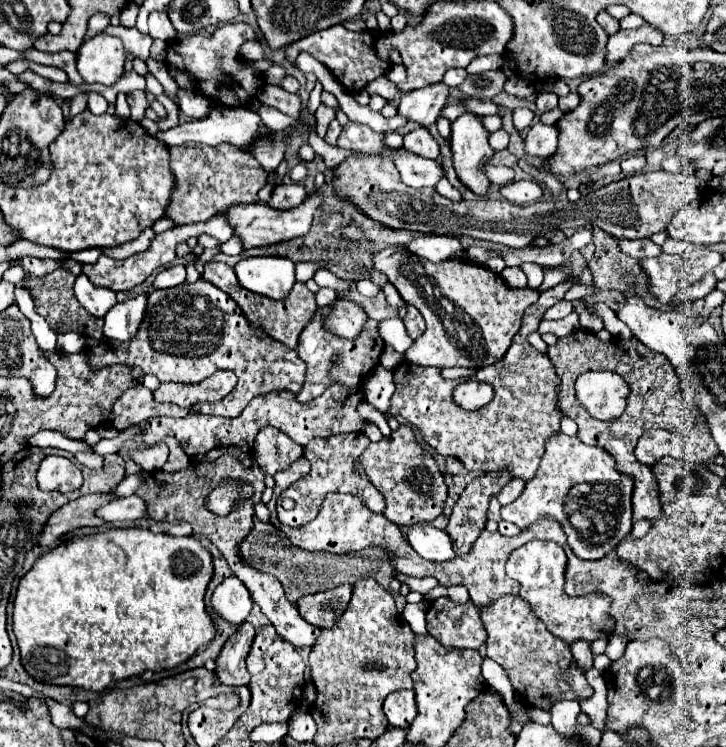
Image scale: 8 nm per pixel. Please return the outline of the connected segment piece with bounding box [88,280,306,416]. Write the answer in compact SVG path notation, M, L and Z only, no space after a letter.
M206 280L152 290L146 318L136 338L130 342L102 342L90 348L88 354L94 368L110 364L138 366L144 374L160 378L160 382L196 384L218 370L232 370L238 376L238 384L224 400L214 404L196 402L192 406L198 414L214 416L238 416L254 396L264 392L288 390L298 394L306 380L306 366L298 352L270 338L260 326L252 326L230 296Z

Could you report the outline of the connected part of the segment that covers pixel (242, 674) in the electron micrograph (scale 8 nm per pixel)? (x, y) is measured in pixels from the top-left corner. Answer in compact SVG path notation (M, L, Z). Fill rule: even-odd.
M244 622L224 644L220 656L216 658L216 674L222 684L230 686L242 686L248 684L250 676L246 670L246 656L252 648L252 640L256 636L256 630L250 622Z

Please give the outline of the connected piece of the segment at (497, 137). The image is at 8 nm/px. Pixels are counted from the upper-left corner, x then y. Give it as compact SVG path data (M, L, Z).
M500 129L489 135L489 144L494 151L500 151L508 147L509 135L504 129Z

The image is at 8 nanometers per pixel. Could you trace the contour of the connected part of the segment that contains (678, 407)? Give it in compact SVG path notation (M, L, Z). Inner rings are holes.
M576 330L564 338L558 338L554 346L548 346L548 358L556 366L556 374L560 378L558 388L558 408L568 414L578 424L578 438L584 444L602 446L606 448L618 462L618 470L630 474L636 480L636 488L632 494L632 506L634 506L634 522L650 520L656 522L660 518L662 506L658 500L658 486L656 478L652 476L650 468L640 466L634 458L634 448L638 438L650 430L650 428L666 428L676 432L688 432L694 426L694 420L698 416L698 408L692 402L686 402L680 392L680 378L676 376L676 370L672 364L666 364L668 358L660 356L658 352L652 352L650 348L644 348L640 340L620 340L612 338L610 342L600 342L596 334L588 330ZM590 371L612 371L618 372L628 384L630 384L630 395L628 396L627 409L622 418L600 422L586 412L576 412L576 396L574 384L576 376L582 372Z

